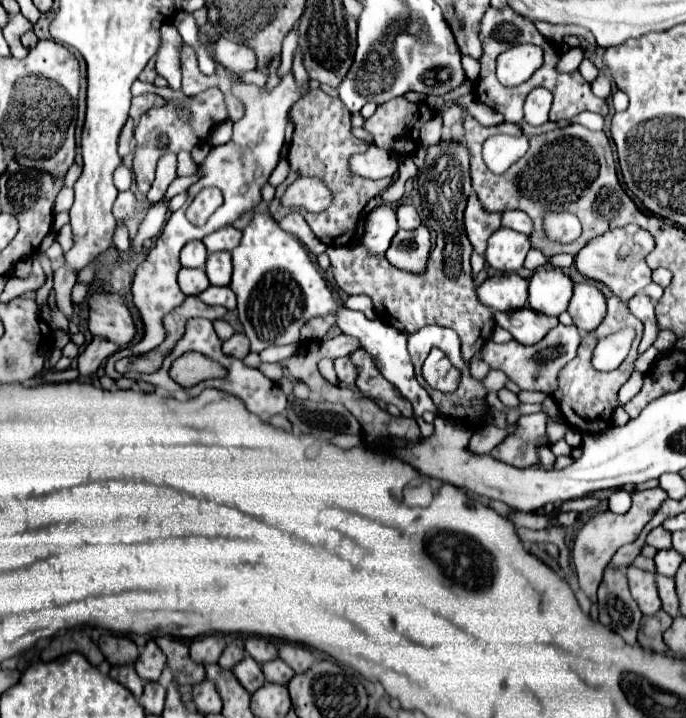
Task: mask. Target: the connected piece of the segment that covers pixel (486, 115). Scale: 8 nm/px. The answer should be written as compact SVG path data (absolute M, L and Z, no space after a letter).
M477 98L467 104L467 110L469 110L469 114L481 126L497 126L497 124L503 124L503 116L499 116L495 110L491 110L485 104L481 104L481 100L477 100Z

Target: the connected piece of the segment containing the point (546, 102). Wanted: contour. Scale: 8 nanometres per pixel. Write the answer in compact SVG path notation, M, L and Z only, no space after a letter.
M535 88L531 90L531 94L527 96L525 100L525 120L533 126L541 126L547 122L547 114L549 114L549 108L551 108L551 102L553 102L553 96L547 88Z

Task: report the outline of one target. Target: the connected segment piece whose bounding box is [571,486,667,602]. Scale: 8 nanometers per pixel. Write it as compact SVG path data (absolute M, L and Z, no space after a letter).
M659 486L653 488L653 490L633 492L633 506L631 506L631 510L627 514L613 514L611 510L599 510L577 532L571 556L573 556L573 566L575 566L575 572L577 572L577 578L579 578L579 588L587 594L587 598L591 602L595 602L597 588L601 584L603 572L605 572L609 560L613 558L613 554L621 546L631 544L631 542L637 540L639 532L653 518L653 514L657 512L657 508L663 504L665 498L667 498L667 492L663 488L659 488Z

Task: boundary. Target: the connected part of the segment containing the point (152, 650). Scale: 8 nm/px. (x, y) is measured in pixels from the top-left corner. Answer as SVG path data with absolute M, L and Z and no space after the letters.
M149 640L145 644L145 650L141 652L141 656L137 658L135 662L135 670L137 674L143 678L143 680L149 680L149 682L157 682L159 676L161 676L161 670L165 666L165 654L159 650L159 646Z

